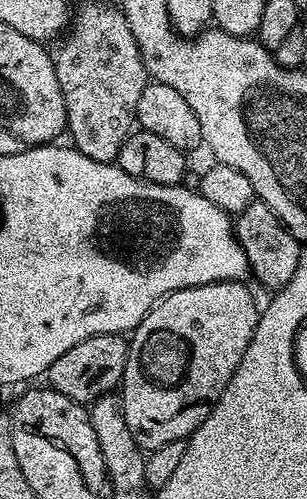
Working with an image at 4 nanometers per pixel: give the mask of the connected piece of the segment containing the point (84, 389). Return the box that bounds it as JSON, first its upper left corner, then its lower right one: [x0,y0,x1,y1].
[45,335,128,405]

